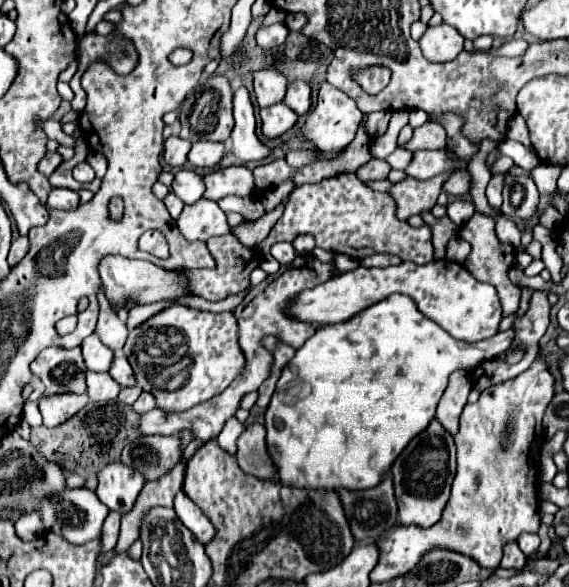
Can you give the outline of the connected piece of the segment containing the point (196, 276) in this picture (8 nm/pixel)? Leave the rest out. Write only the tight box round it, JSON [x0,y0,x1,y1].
[186,235,258,301]

